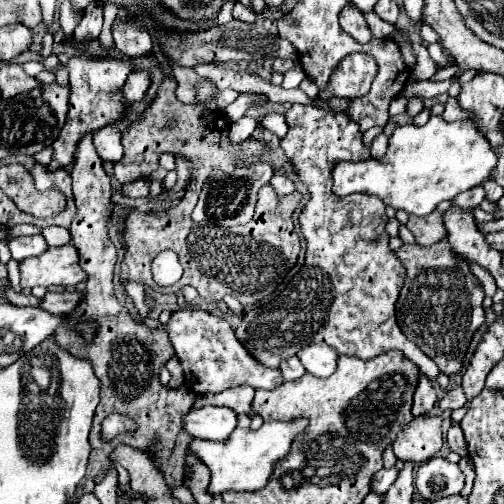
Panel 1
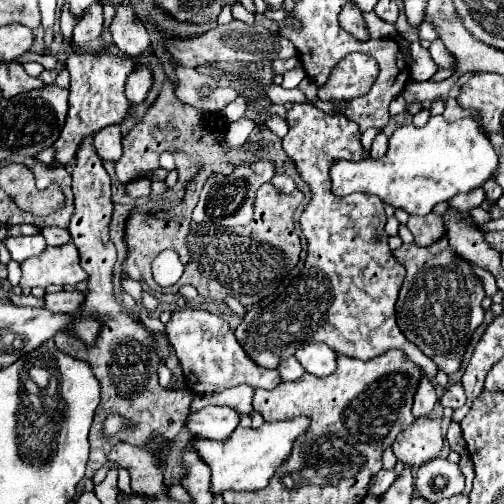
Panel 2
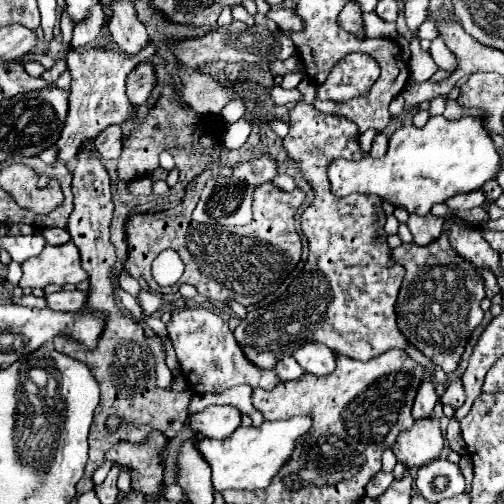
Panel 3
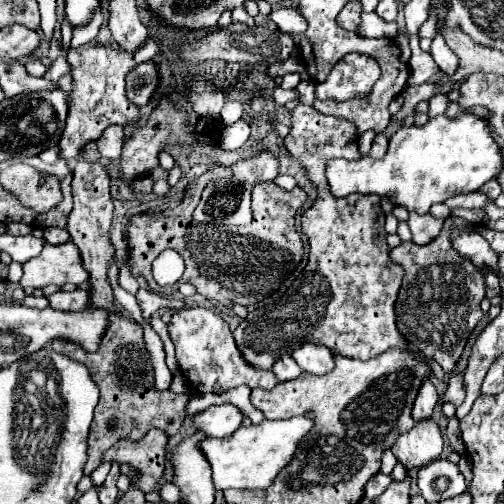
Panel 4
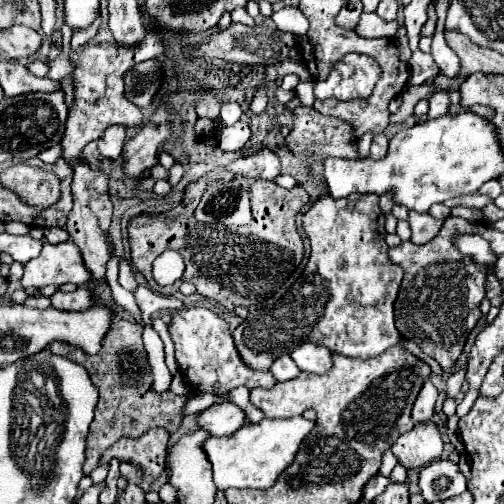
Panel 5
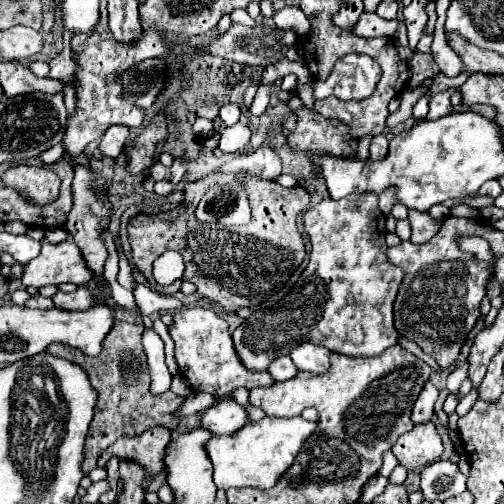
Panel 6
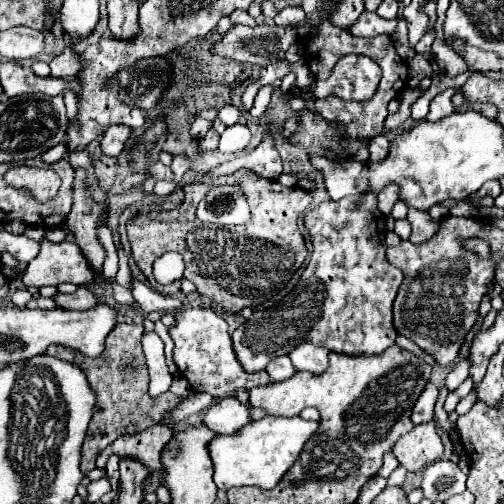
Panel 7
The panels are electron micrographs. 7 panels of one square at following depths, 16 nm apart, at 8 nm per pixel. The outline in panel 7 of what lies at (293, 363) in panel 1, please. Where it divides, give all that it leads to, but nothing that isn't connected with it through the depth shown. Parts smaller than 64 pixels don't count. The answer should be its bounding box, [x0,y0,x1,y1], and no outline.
[266,356,296,382]

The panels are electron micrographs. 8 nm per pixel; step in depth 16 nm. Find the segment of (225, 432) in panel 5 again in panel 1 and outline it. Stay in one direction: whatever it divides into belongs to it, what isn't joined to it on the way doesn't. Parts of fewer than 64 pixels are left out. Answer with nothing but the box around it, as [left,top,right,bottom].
[182,406,236,442]

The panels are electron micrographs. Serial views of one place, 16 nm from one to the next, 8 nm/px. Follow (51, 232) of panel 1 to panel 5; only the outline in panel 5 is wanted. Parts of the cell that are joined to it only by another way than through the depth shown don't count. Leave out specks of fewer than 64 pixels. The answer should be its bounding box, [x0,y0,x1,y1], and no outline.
[44,228,70,244]

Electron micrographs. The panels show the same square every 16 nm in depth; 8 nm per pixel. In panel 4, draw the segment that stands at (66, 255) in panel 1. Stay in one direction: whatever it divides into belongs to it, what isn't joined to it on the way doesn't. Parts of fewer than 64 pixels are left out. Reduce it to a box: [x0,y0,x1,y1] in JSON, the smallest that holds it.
[22,242,88,288]

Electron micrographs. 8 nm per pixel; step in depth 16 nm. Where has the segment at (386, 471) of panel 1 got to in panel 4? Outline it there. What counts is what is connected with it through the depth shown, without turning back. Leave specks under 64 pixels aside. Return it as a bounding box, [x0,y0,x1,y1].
[366,472,392,500]

